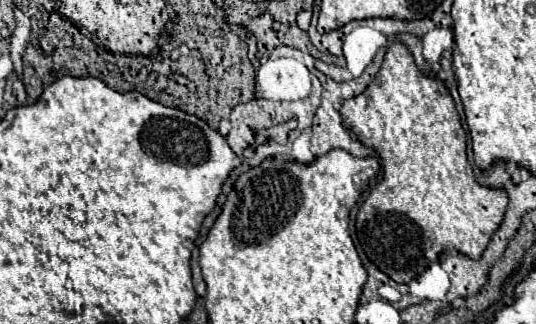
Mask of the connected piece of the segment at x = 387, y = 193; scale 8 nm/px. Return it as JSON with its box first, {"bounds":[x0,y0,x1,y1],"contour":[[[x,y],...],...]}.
{"bounds":[340,43,506,285],"contour":[[[392,43],[386,51],[386,57],[382,61],[382,67],[380,71],[376,73],[374,81],[366,87],[364,93],[348,99],[342,103],[342,109],[340,109],[340,115],[342,115],[342,121],[348,125],[348,129],[370,149],[374,149],[382,161],[382,169],[384,169],[384,177],[380,181],[378,187],[374,187],[368,195],[368,199],[360,205],[358,209],[358,215],[356,215],[356,233],[358,233],[358,239],[360,239],[360,245],[366,253],[366,257],[382,271],[386,273],[392,281],[396,283],[404,283],[408,285],[412,279],[416,279],[424,269],[428,269],[432,263],[438,261],[438,257],[444,253],[444,251],[458,251],[470,259],[480,259],[482,253],[486,251],[488,243],[492,241],[492,235],[496,233],[496,229],[500,227],[502,223],[502,217],[504,217],[504,209],[506,209],[506,193],[500,191],[500,189],[486,189],[486,187],[480,187],[476,181],[474,181],[474,173],[472,169],[468,167],[468,159],[466,159],[466,133],[462,129],[462,123],[460,123],[460,115],[456,111],[456,105],[446,89],[446,85],[434,77],[434,75],[422,75],[418,69],[416,69],[416,63],[414,63],[414,57],[412,53],[402,45],[402,43]]]}

